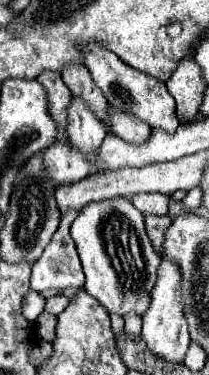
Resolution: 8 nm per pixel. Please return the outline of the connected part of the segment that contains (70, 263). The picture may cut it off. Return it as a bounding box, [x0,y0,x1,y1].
[31,211,85,291]

